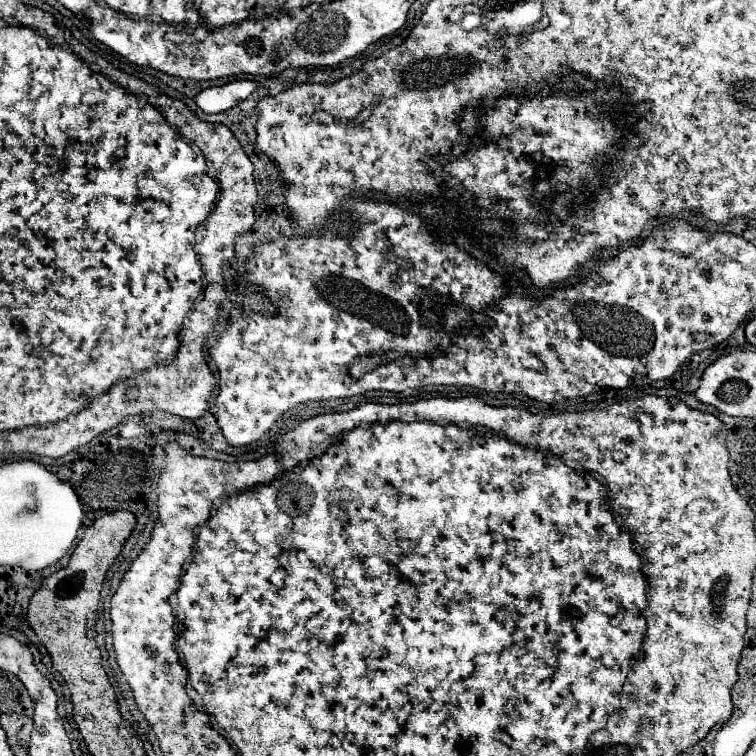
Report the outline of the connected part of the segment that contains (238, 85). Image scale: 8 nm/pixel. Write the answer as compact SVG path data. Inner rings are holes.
M232 80L228 84L202 90L194 100L202 112L218 114L218 112L224 112L224 110L236 106L238 102L246 100L256 88L258 86L252 80Z

